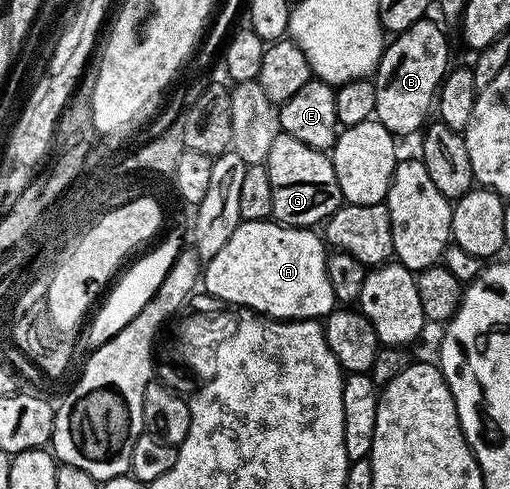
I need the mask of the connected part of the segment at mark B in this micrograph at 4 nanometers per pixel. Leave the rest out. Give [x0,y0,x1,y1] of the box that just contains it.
[374,16,450,136]

